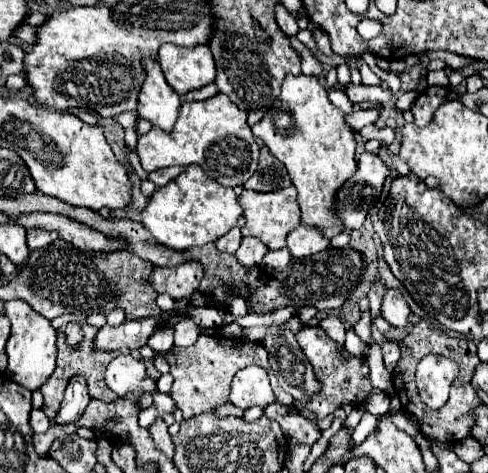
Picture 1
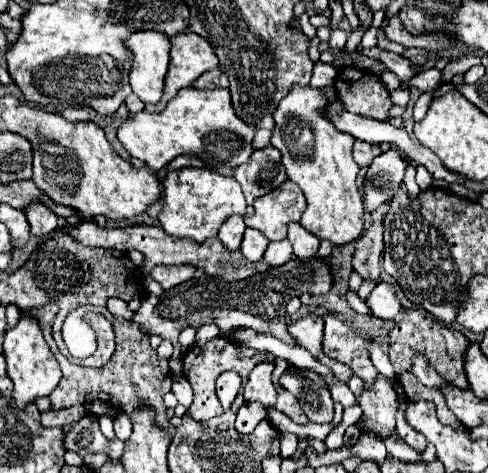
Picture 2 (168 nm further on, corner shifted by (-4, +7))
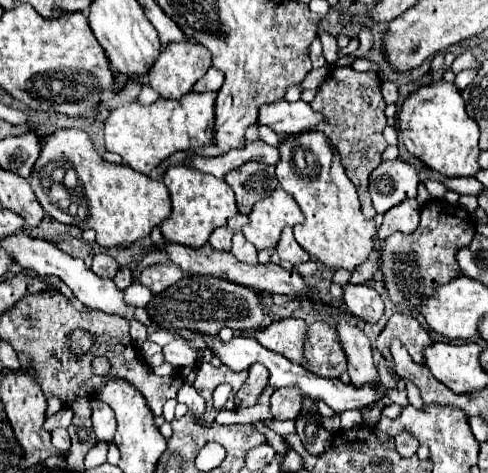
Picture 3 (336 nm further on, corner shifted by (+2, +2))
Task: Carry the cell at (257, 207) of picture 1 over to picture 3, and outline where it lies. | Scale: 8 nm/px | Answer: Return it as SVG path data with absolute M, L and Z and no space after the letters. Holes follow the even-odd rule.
M277 187L273 195L269 195L265 201L259 201L251 209L251 221L241 233L257 249L271 249L277 245L283 227L295 227L303 221L305 217L293 197Z

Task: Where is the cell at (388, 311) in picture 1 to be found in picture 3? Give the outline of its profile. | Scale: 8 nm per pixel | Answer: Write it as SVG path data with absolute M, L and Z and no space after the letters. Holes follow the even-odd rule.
M343 285L343 303L353 317L367 323L377 323L383 315L383 301L369 285Z

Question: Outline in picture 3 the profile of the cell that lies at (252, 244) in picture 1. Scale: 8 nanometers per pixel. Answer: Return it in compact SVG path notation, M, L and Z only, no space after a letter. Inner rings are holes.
M235 233L233 235L233 247L231 253L249 265L257 265L257 249L253 249L253 245L243 237L243 233Z

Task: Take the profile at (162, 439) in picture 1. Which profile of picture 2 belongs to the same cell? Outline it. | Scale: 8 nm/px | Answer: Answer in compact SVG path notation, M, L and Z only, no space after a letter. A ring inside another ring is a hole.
M45 304L41 308L31 308L27 310L27 314L35 316L43 328L45 340L51 348L51 352L55 354L63 378L59 382L59 386L49 394L51 400L51 408L53 410L63 410L63 408L71 408L75 404L85 404L85 402L93 402L97 398L105 400L107 404L115 406L115 408L123 408L123 412L131 414L139 408L147 408L151 406L155 410L155 424L163 430L169 430L169 418L165 414L165 404L163 404L163 396L171 390L171 374L169 374L169 366L165 358L159 358L155 354L155 350L149 344L149 336L143 334L137 324L133 324L131 320L123 320L123 318L115 318L109 312L105 312L105 318L113 324L115 330L115 338L117 338L117 346L115 346L115 354L111 356L111 360L103 366L103 368L83 368L83 366L75 366L71 364L57 348L53 334L51 334L51 326L53 320L59 311L56 304ZM117 368L117 370L115 370Z

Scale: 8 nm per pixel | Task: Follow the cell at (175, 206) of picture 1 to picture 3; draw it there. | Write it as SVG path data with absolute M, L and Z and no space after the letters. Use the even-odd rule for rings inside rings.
M179 165L179 167L169 167L165 171L163 183L167 185L173 203L171 217L161 225L161 233L169 243L179 243L185 247L203 247L209 235L217 227L227 225L227 219L237 213L233 191L229 189L229 185L225 185L225 179L197 173L197 169Z

